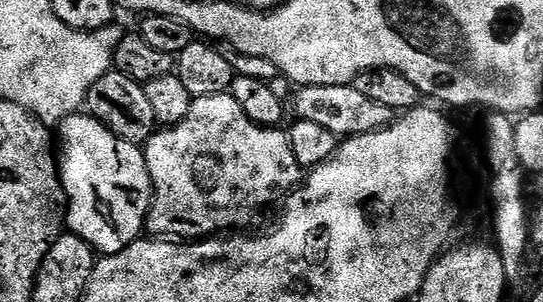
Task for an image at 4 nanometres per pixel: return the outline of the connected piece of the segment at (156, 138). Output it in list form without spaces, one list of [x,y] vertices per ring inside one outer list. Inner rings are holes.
[[[229,92],[193,99],[188,116],[180,124],[155,132],[145,142],[144,153],[152,191],[145,233],[170,240],[201,240],[246,228],[258,210],[295,189],[304,176],[304,168],[290,147],[287,131],[248,120]]]

